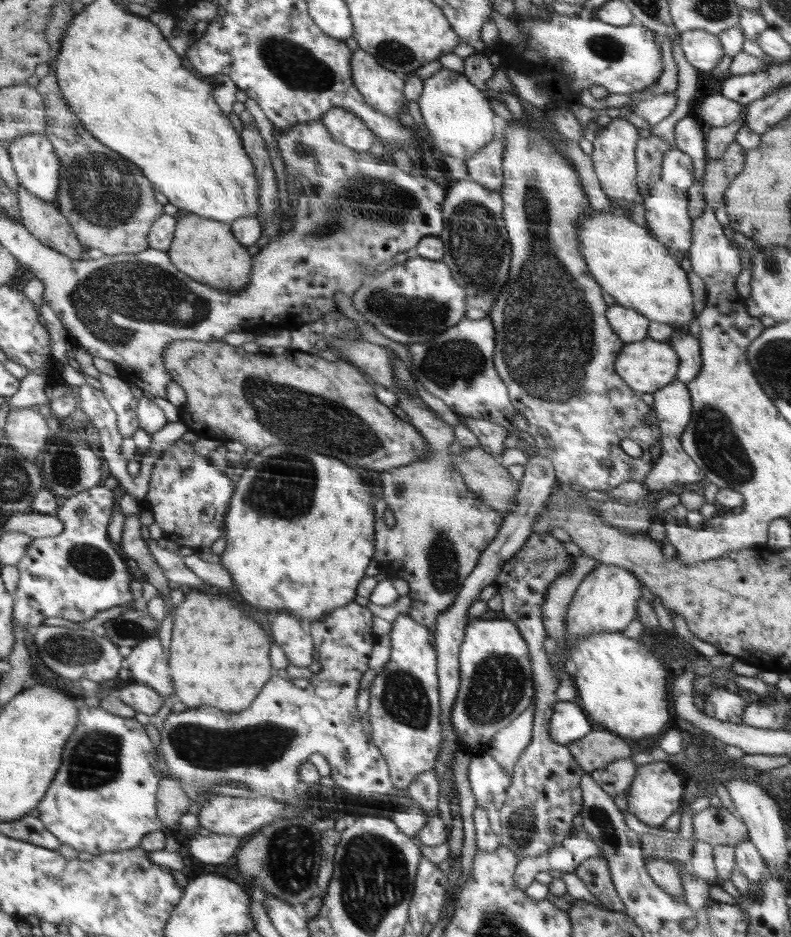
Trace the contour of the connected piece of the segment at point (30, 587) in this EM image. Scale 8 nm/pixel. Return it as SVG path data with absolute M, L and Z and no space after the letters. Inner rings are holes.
M104 484L67 500L64 500L56 514L66 523L65 531L60 536L34 539L27 555L19 562L21 581L18 590L17 608L14 622L26 632L37 630L40 626L52 622L66 622L82 624L98 616L98 612L114 608L114 606L128 606L134 600L132 594L132 572L116 544L116 529L112 522L116 494L110 491L110 486ZM84 508L85 515L78 515Z

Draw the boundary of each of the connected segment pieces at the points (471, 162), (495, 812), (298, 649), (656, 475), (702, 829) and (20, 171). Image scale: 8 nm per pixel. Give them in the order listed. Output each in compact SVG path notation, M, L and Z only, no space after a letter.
M498 134L498 138L494 138L492 143L466 161L468 178L481 183L482 186L488 187L496 193L500 193L503 187L503 173L501 170L503 156L504 136Z
M474 750L468 767L468 782L476 802L487 810L493 831L500 834L502 825L499 810L494 807L492 800L496 794L506 792L511 785L512 774L506 772L488 752L478 753L478 750Z
M282 612L274 616L272 626L268 628L280 648L286 654L290 665L304 668L312 663L312 652L314 644L312 638L300 628L300 622L295 616L290 616L288 612Z
M674 380L670 385L657 390L653 397L654 412L661 431L661 440L659 441L661 454L655 463L654 470L649 472L649 476L646 477L644 482L650 490L650 500L670 493L670 489L676 484L700 482L700 480L705 478L704 471L698 468L698 465L690 458L689 454L686 454L681 445L682 433L688 428L692 413L691 394L686 383Z
M710 805L704 810L691 814L694 836L697 841L712 846L731 844L736 846L748 835L746 823L724 806Z
M20 136L10 145L9 154L21 185L34 195L58 205L63 165L49 136Z

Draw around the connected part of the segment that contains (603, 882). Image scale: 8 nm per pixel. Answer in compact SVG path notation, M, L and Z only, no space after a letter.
M598 856L587 858L573 872L584 882L588 892L605 904L606 909L625 912L625 903L617 895L607 859Z

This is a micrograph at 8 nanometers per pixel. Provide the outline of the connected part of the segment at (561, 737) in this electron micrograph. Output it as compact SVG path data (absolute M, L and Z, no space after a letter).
M577 700L557 701L554 703L549 726L549 735L554 742L568 746L570 742L578 741L580 738L586 737L590 733L592 724L588 722L588 718L586 718L586 714L582 712L582 709Z

